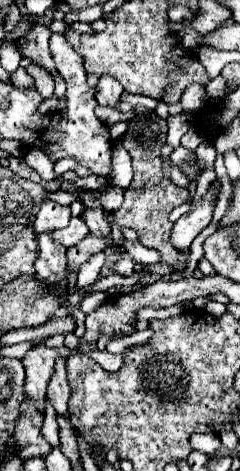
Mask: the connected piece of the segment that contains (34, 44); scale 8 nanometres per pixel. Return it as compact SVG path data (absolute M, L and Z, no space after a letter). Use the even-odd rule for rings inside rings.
M34 22L32 30L26 36L22 36L22 42L26 38L26 42L22 46L22 54L28 56L28 58L32 58L34 62L38 62L40 66L44 66L46 70L54 68L54 60L52 60L50 50L48 50L48 38L50 38L50 34L52 34L52 30L48 26Z

